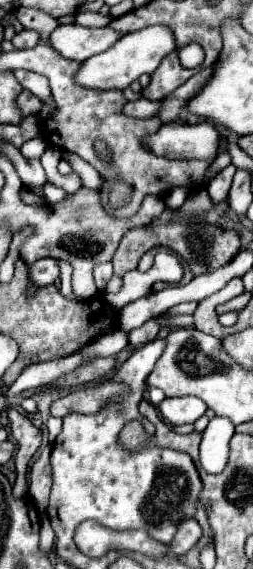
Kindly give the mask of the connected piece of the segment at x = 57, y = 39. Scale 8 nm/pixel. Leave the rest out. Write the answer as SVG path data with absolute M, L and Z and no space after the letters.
M60 24L52 32L50 46L56 48L68 60L84 62L90 56L108 50L118 38L120 38L120 32L116 32L110 26L84 28L80 24Z

